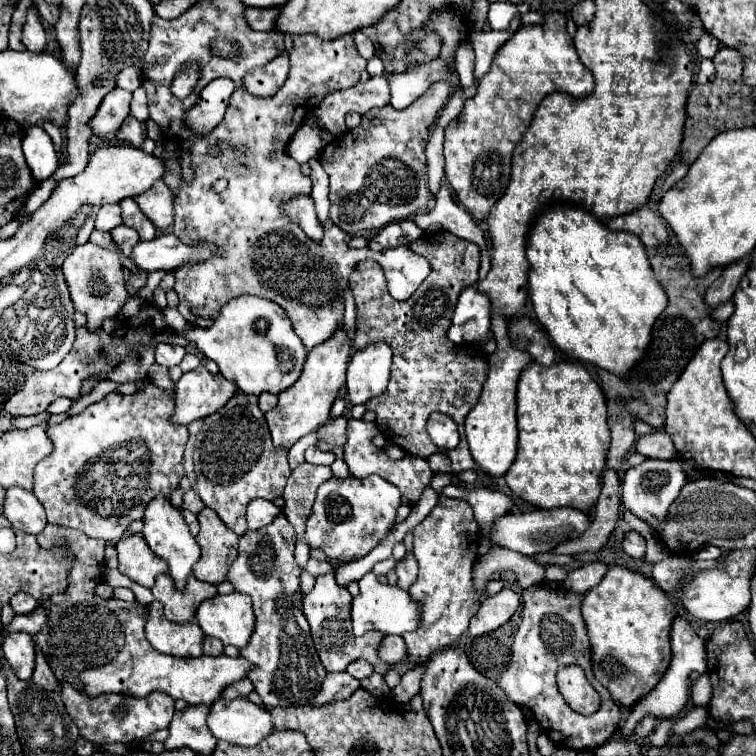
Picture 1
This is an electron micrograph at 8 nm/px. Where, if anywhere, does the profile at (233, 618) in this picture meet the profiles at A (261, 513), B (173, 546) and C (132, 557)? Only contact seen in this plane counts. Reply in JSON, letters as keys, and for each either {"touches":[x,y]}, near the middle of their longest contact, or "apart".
{"A":"apart","B":"apart","C":"apart"}

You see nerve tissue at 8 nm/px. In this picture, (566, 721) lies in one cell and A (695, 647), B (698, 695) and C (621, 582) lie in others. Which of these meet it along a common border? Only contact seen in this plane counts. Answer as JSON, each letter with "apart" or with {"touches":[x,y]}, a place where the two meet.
{"A":{"touches":[621,724]},"B":"apart","C":{"touches":[591,658]}}

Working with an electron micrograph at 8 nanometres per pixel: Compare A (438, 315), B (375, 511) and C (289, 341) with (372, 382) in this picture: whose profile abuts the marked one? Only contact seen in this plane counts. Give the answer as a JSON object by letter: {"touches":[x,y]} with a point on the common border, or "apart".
{"A":{"touches":[390,365]},"B":"apart","C":"apart"}

